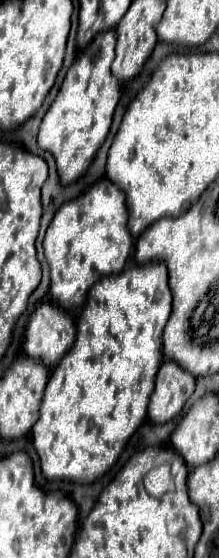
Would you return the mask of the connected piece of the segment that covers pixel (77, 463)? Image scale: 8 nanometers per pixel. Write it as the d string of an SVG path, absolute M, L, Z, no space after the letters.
M128 262L120 274L104 276L94 284L84 310L78 316L76 340L56 368L52 368L40 404L40 418L32 426L34 448L40 456L44 478L94 482L116 462L128 438L146 416L154 378L162 362L162 330L170 316L170 304L172 296L168 290L168 278L160 262Z

